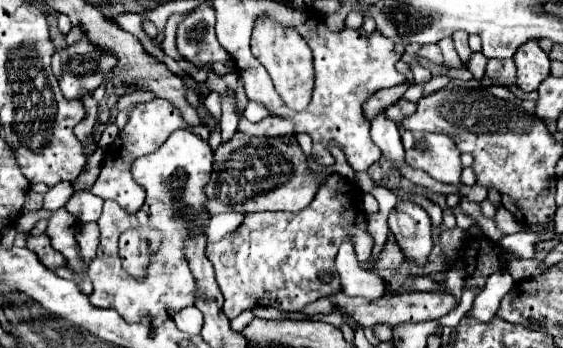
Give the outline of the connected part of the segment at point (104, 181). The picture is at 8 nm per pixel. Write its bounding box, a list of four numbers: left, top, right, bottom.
[91,99,189,213]

